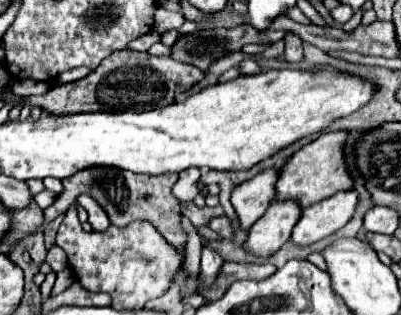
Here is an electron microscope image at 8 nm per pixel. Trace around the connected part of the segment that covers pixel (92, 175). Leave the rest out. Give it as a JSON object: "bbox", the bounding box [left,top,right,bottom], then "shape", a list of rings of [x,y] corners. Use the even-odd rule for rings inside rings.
{"bbox":[44,168,188,256],"shape":[[[92,168],[92,170],[80,170],[80,174],[74,174],[72,178],[64,178],[64,192],[56,198],[56,202],[44,210],[44,224],[52,222],[56,216],[64,214],[68,206],[72,204],[72,196],[80,194],[90,194],[108,214],[110,224],[118,228],[126,228],[134,220],[146,220],[150,222],[162,238],[180,254],[186,256],[186,240],[188,234],[182,228],[182,202],[174,198],[172,186],[174,186],[174,176],[178,174],[162,174],[156,178],[140,176],[140,174],[130,174],[126,170],[108,170],[108,168]]]}

